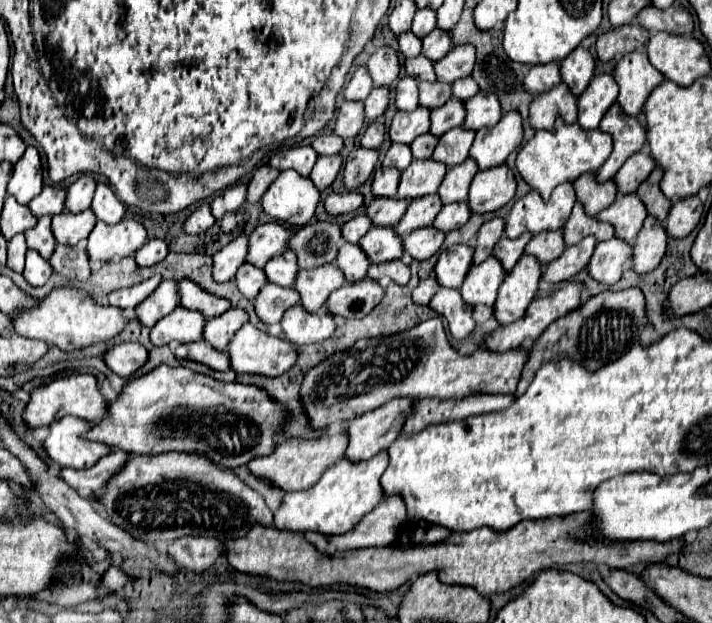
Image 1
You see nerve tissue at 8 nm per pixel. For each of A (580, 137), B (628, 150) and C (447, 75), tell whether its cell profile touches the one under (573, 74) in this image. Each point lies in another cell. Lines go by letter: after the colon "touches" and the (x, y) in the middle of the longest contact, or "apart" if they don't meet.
A: apart
B: apart
C: apart

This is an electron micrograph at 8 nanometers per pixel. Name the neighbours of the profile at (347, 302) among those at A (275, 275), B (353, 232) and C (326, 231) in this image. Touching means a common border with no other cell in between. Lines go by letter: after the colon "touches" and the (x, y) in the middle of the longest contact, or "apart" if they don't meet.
A: apart
B: apart
C: apart

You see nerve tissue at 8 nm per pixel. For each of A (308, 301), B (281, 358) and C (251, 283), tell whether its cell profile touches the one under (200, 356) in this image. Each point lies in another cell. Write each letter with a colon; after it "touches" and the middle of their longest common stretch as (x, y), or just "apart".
A: apart
B: touches (228, 360)
C: apart

